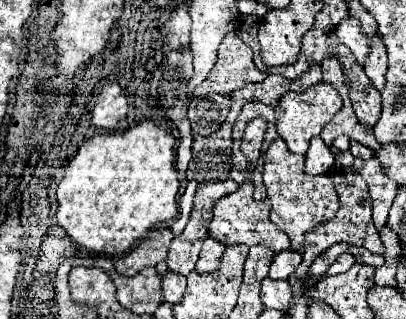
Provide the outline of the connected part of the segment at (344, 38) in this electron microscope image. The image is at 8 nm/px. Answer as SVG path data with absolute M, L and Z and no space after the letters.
M349 16L347 20L341 20L341 22L339 22L339 26L335 28L335 32L337 32L339 40L355 54L357 62L363 64L365 58L367 58L369 52L371 52L371 44L369 44L369 38L363 36L359 20L355 20L353 16Z

